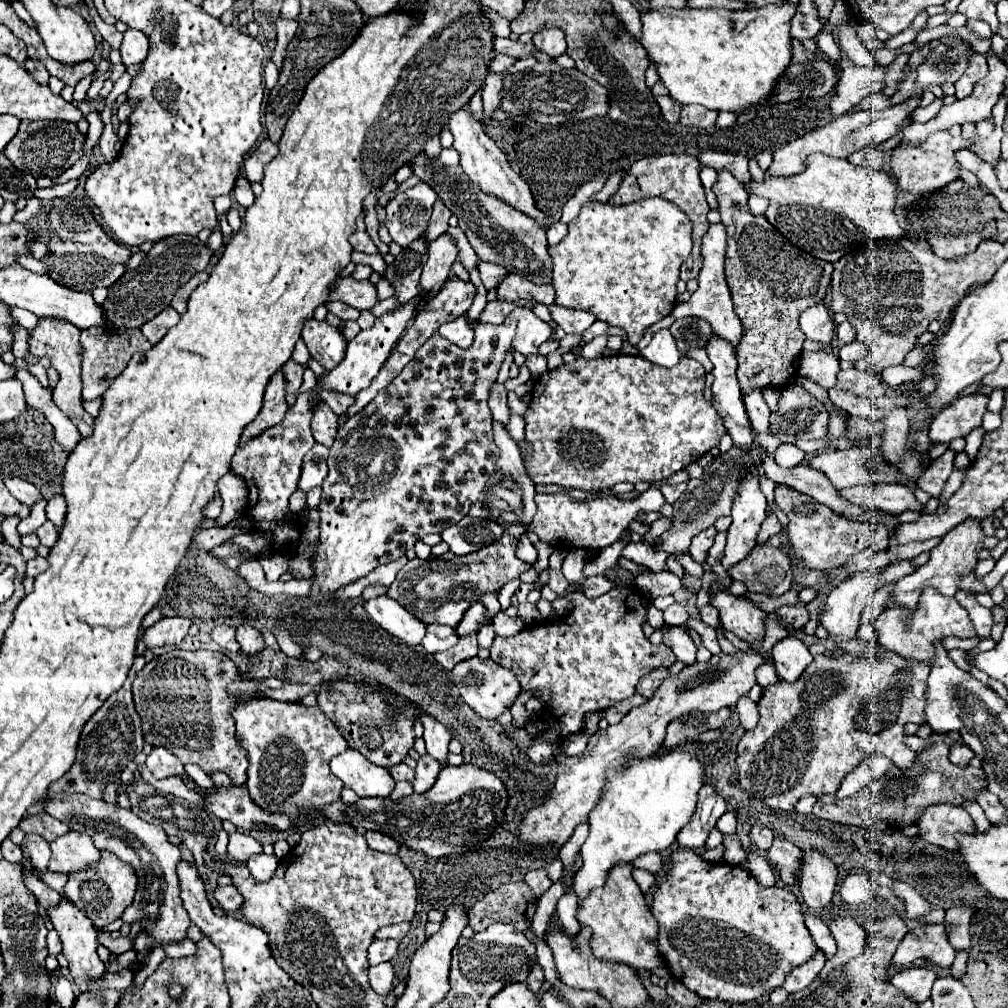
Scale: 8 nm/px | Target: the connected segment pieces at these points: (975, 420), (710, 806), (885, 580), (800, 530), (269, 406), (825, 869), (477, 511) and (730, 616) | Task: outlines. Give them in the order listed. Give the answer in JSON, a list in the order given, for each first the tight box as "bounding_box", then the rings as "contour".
[{"bounding_box":[928,394,988,442],"contour":[[[970,394],[956,398],[952,406],[946,406],[928,428],[928,436],[932,442],[950,442],[954,438],[966,436],[972,428],[982,424],[982,416],[986,412],[988,396]]]},{"bounding_box":[676,784,726,848],"contour":[[[704,784],[698,794],[698,804],[688,820],[688,824],[676,836],[682,848],[700,848],[704,846],[708,832],[716,826],[718,818],[726,812],[726,800],[716,792],[712,784]]]},{"bounding_box":[822,560,916,642],"contour":[[[900,560],[900,562],[894,562],[894,564],[886,566],[886,568],[854,572],[852,576],[848,576],[840,584],[836,584],[834,590],[828,594],[824,616],[822,616],[822,626],[830,632],[830,638],[834,642],[856,638],[858,622],[860,622],[860,616],[862,616],[862,612],[866,608],[866,596],[874,596],[874,592],[878,592],[880,588],[884,588],[884,586],[888,586],[892,582],[898,582],[902,576],[908,576],[914,570],[916,570],[916,566],[914,566],[912,560]]]},{"bounding_box":[774,486,888,570],"contour":[[[776,486],[774,502],[780,510],[786,512],[790,524],[788,524],[788,540],[792,546],[792,552],[804,560],[804,564],[812,570],[830,570],[836,566],[842,566],[852,554],[864,548],[872,548],[876,552],[888,548],[888,528],[884,524],[872,524],[872,522],[850,522],[842,516],[838,516],[828,506],[808,498],[806,494],[786,490],[786,486]]]},{"bounding_box":[240,372,288,446],"contour":[[[276,372],[268,386],[266,386],[266,392],[264,392],[264,404],[262,404],[262,410],[260,414],[256,416],[256,420],[252,420],[244,432],[242,432],[242,438],[240,438],[240,446],[244,446],[248,440],[256,438],[258,434],[262,434],[266,428],[278,424],[286,410],[288,410],[288,404],[284,400],[286,396],[286,390],[284,390],[284,378],[280,378],[280,372]]]},{"bounding_box":[802,850,838,910],"contour":[[[806,850],[802,854],[802,896],[812,910],[822,910],[830,904],[836,886],[838,870],[824,852]]]},{"bounding_box":[468,420,536,538],"contour":[[[492,420],[492,432],[494,432],[494,442],[500,450],[500,462],[496,462],[496,472],[488,478],[484,492],[482,492],[482,500],[478,500],[468,516],[472,518],[486,518],[486,520],[496,520],[498,524],[502,524],[514,538],[518,538],[520,534],[526,532],[528,522],[532,522],[532,514],[536,512],[536,504],[534,504],[534,482],[528,478],[528,474],[524,474],[524,464],[522,464],[522,456],[520,450],[516,446],[516,442],[512,440],[512,436],[508,434],[506,426],[502,422]]]},{"bounding_box":[708,588,764,650],"contour":[[[726,588],[710,592],[708,590],[710,606],[718,610],[720,624],[734,632],[738,638],[748,640],[752,650],[760,646],[760,638],[764,636],[764,612],[758,610],[746,596],[734,596]]]}]

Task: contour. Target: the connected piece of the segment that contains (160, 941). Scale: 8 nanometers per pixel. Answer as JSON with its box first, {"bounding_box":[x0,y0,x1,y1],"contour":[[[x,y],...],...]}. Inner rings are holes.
{"bounding_box":[42,794,190,948],"contour":[[[56,794],[54,798],[42,800],[44,812],[68,824],[74,832],[90,834],[98,850],[112,850],[124,862],[134,866],[138,876],[136,898],[128,910],[124,910],[122,920],[128,924],[140,922],[142,932],[154,938],[152,948],[164,948],[166,944],[176,944],[186,940],[186,930],[190,926],[188,914],[180,902],[180,886],[176,866],[180,862],[180,848],[168,842],[166,832],[160,826],[148,824],[130,810],[120,808],[118,804],[108,804],[86,794]],[[148,854],[150,858],[144,858]]]}

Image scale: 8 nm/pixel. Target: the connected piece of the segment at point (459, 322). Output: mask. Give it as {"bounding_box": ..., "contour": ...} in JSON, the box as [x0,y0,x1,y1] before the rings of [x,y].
{"bounding_box":[438,316,474,348],"contour":[[[460,316],[460,318],[452,320],[452,322],[442,324],[438,332],[440,332],[444,338],[448,338],[450,342],[454,342],[456,346],[460,346],[460,348],[470,348],[470,346],[472,346],[472,340],[474,340],[474,332],[472,332],[472,328],[466,324],[466,318],[464,318],[464,316]]]}

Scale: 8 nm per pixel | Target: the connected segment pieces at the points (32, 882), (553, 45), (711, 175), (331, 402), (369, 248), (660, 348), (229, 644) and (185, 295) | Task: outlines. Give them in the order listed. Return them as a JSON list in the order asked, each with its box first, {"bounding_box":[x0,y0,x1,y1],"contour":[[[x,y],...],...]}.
[{"bounding_box":[24,864,62,910],"contour":[[[29,864],[24,867],[24,881],[28,889],[34,893],[38,903],[43,905],[45,910],[50,906],[58,905],[62,896],[49,886],[46,886],[39,878],[34,876],[28,869]]]},{"bounding_box":[534,30,566,58],"contour":[[[542,30],[534,34],[534,46],[548,54],[550,58],[558,58],[566,52],[566,40],[562,30]]]},{"bounding_box":[700,166,718,189],"contour":[[[703,166],[700,171],[700,179],[702,181],[704,188],[712,189],[712,186],[714,186],[714,184],[718,180],[718,173],[713,168]]]},{"bounding_box":[318,388,354,418],"contour":[[[318,388],[318,394],[332,408],[332,412],[340,418],[344,418],[348,406],[354,402],[354,396],[344,394],[344,392],[336,392],[336,390],[330,390],[330,388]]]},{"bounding_box":[350,214,378,254],"contour":[[[360,214],[358,216],[358,220],[356,220],[356,232],[350,236],[350,244],[352,244],[352,248],[354,250],[358,250],[358,252],[364,252],[364,254],[376,254],[378,250],[376,250],[376,246],[372,244],[372,240],[368,238],[368,234],[366,234],[366,226],[364,226],[364,214]]]},{"bounding_box":[640,330,682,368],"contour":[[[658,330],[652,336],[652,342],[644,350],[640,350],[640,356],[644,356],[646,360],[650,360],[650,362],[654,362],[658,366],[664,366],[664,368],[676,366],[680,362],[680,358],[682,358],[670,330]]]},{"bounding_box":[212,626,240,652],"contour":[[[218,626],[212,632],[212,640],[220,644],[228,652],[240,652],[240,644],[234,638],[234,628],[232,626]]]},{"bounding_box":[172,272,208,312],"contour":[[[200,272],[200,274],[196,274],[188,284],[184,284],[178,292],[176,292],[176,296],[174,296],[174,300],[172,300],[172,308],[176,310],[176,312],[186,312],[186,304],[188,304],[188,298],[190,298],[190,294],[202,284],[202,282],[206,282],[208,280],[208,274],[206,272]]]}]

